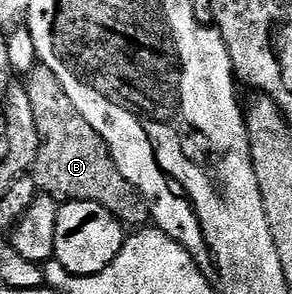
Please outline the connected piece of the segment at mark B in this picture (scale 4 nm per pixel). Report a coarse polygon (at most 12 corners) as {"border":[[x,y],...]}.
{"border":[[37,63],[26,88],[40,136],[30,171],[61,204],[129,227],[148,205]]}

